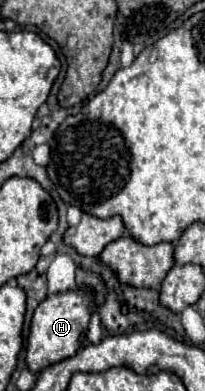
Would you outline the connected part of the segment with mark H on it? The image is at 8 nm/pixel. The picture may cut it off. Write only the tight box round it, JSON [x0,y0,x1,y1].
[26,289,92,373]

